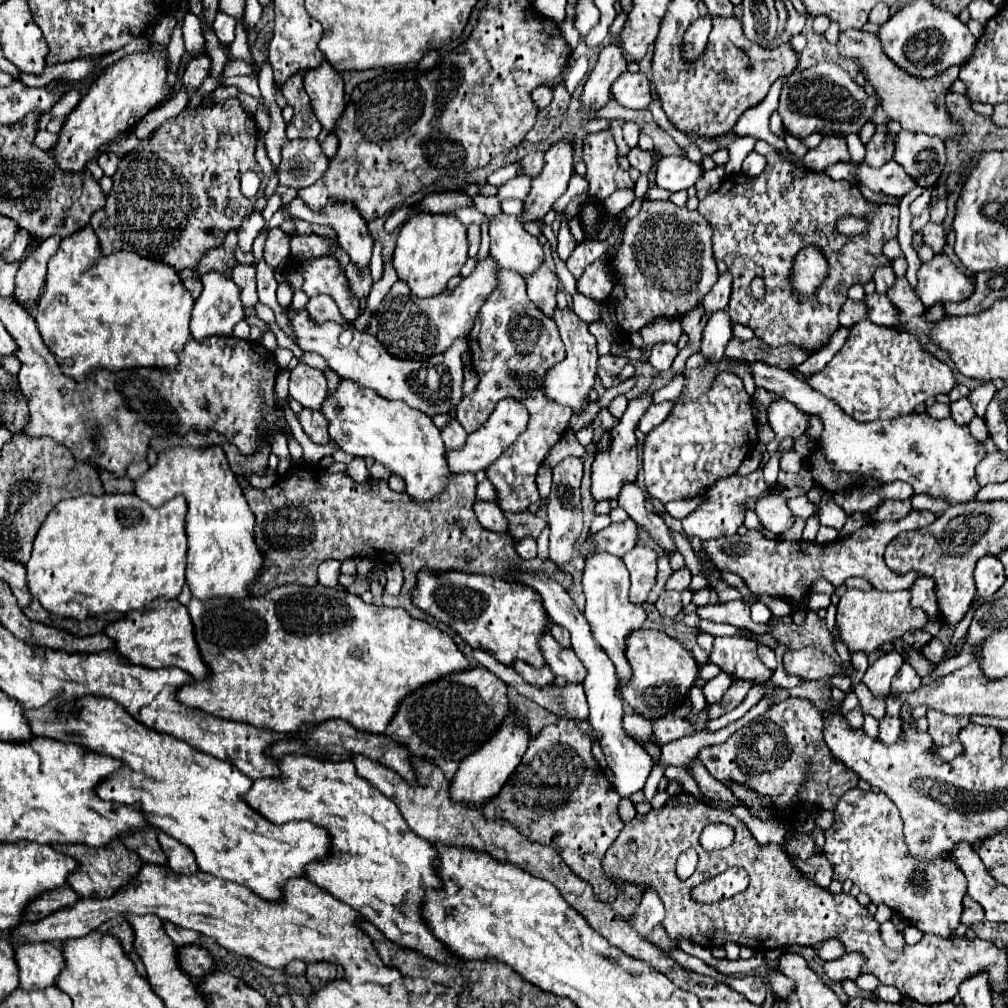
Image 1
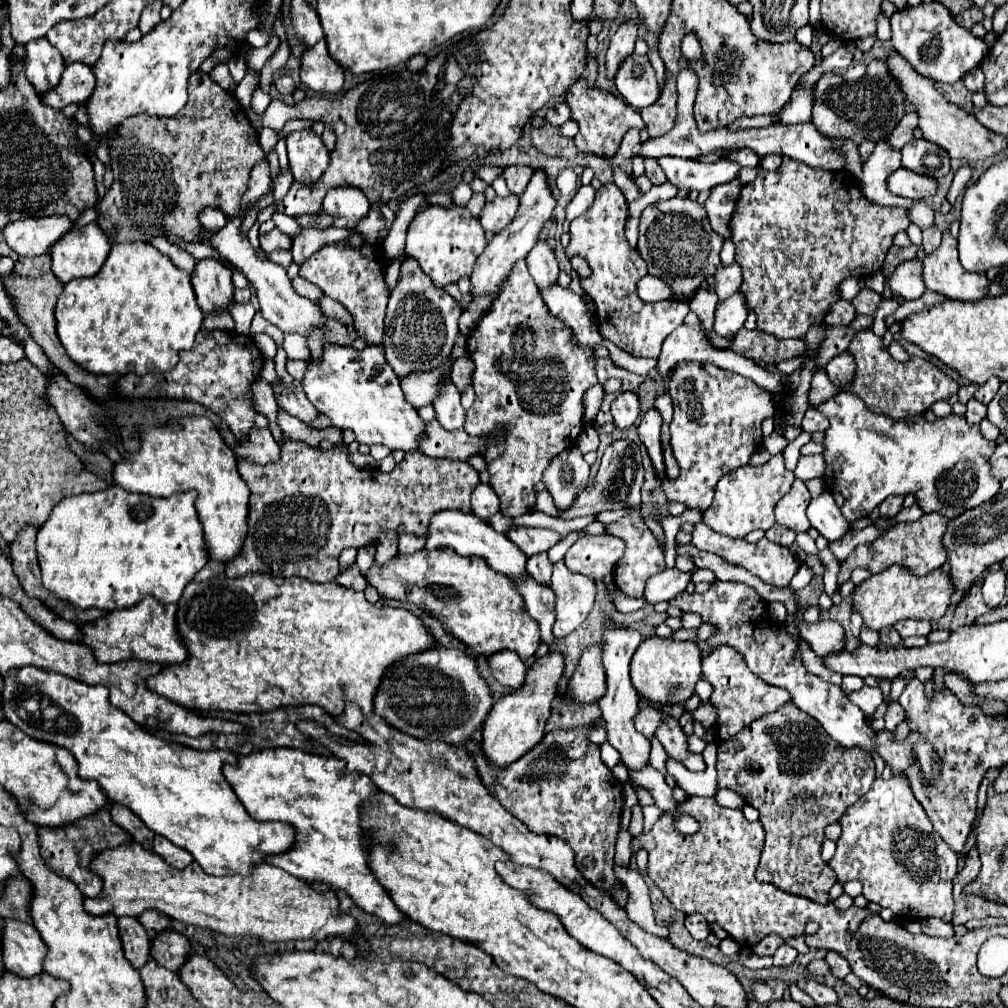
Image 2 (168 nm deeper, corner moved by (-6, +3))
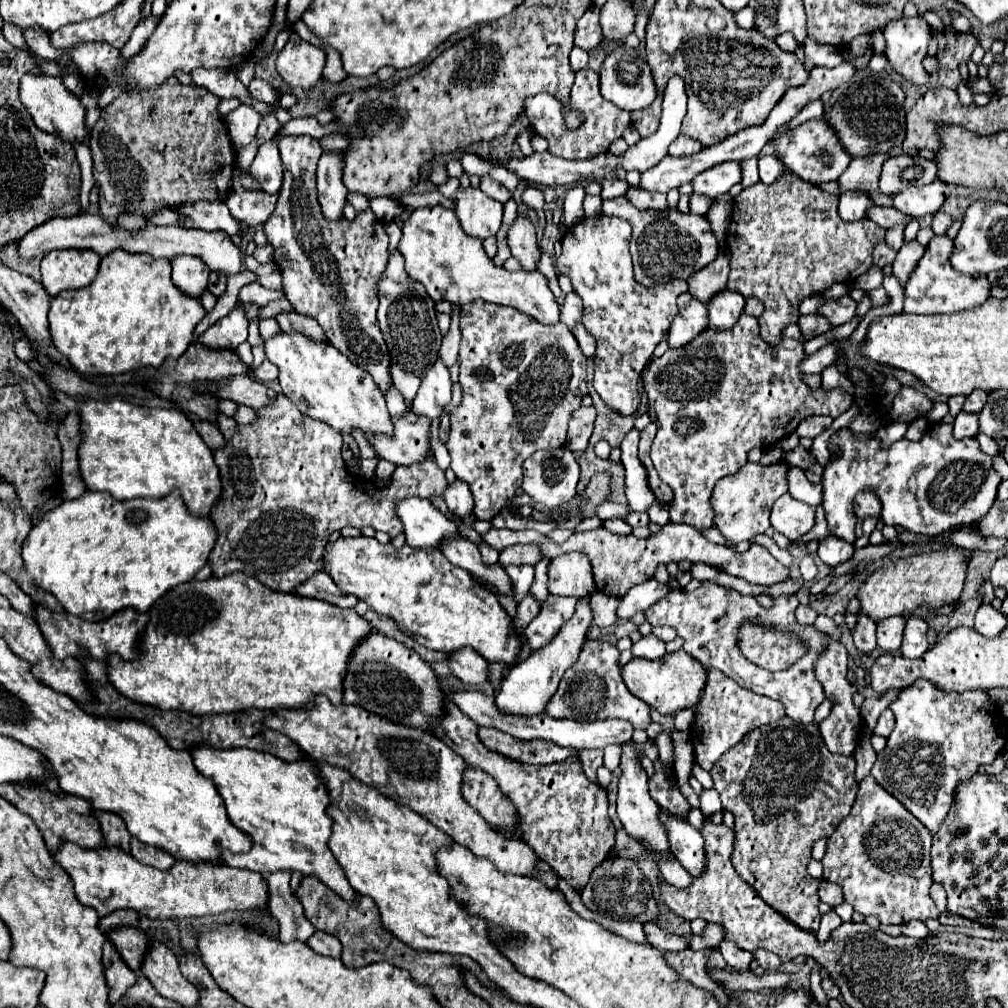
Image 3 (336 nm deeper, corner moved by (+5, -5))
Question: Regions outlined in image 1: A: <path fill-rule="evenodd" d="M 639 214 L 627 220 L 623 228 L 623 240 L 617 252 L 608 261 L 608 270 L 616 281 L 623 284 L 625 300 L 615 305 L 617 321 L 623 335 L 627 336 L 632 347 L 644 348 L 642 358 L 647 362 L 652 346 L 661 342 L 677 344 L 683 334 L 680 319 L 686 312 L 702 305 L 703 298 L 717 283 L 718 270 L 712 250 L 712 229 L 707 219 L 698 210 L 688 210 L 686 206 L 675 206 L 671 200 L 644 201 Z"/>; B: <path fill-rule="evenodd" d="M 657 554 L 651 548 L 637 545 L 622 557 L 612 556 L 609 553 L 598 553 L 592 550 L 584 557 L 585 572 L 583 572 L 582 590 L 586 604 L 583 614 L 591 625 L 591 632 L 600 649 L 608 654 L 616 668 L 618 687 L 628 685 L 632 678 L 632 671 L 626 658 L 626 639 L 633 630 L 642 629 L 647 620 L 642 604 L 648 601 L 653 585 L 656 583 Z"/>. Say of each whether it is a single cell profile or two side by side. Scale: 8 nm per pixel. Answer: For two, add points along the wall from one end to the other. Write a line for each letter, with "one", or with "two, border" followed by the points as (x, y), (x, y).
A: two, border (680, 318), (660, 317), (626, 335)
B: two, border (622, 557), (621, 559), (629, 575), (628, 597), (633, 602), (641, 605)

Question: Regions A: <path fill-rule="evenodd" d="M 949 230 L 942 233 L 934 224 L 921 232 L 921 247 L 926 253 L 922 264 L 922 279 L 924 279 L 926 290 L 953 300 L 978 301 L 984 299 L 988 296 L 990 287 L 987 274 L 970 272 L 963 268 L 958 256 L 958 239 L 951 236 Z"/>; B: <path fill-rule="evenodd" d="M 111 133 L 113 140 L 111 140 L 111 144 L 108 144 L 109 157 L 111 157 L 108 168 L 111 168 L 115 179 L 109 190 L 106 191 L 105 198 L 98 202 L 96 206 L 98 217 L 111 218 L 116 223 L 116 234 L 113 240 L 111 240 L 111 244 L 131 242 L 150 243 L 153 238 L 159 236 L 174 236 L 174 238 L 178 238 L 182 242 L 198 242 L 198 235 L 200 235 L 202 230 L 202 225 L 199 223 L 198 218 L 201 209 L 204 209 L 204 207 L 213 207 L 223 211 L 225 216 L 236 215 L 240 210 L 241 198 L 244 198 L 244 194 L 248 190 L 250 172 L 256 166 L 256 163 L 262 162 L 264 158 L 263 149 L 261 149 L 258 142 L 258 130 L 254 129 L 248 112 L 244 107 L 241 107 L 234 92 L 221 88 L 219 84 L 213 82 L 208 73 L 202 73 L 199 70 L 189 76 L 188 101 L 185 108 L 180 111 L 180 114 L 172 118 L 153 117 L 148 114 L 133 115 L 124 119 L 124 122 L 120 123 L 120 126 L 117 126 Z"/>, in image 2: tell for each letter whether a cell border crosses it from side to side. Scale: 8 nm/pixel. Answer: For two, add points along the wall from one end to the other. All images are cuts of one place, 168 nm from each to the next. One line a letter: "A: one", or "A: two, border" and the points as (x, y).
A: two, border (943, 233), (938, 246), (926, 254)
B: one

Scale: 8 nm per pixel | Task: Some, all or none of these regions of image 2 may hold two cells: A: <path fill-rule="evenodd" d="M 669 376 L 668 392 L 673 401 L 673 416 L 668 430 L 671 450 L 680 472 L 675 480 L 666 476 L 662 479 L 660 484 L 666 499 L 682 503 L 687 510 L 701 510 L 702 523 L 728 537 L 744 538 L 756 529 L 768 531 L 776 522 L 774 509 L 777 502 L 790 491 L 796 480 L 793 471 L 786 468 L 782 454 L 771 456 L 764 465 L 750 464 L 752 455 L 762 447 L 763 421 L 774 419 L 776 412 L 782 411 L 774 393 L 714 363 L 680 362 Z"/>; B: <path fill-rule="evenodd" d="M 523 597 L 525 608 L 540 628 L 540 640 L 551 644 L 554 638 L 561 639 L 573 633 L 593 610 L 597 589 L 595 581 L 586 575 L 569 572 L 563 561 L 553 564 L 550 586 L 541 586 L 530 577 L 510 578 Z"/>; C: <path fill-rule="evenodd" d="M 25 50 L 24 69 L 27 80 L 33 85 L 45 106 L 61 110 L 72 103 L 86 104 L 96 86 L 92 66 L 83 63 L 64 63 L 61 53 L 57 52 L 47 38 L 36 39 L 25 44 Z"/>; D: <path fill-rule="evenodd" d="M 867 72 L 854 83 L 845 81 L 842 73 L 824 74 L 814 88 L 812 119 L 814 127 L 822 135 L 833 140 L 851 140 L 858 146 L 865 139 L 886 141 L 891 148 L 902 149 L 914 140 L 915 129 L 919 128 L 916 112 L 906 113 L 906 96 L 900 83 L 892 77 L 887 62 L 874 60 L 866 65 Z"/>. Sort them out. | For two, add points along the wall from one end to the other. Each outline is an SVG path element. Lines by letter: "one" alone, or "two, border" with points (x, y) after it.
A: two, border (749, 464), (747, 463), (735, 470), (731, 470), (716, 483), (711, 505), (703, 512)
B: two, border (550, 586), (554, 598), (555, 618), (551, 628), (554, 637)
C: two, border (66, 64), (56, 86), (40, 96)
D: two, border (905, 115), (886, 136), (886, 140)

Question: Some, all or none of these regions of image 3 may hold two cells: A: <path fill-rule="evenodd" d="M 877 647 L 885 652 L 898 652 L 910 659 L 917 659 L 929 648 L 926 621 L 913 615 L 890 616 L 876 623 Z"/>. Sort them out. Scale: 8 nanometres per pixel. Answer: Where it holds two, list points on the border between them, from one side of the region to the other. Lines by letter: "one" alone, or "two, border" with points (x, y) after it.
A: two, border (907, 617), (899, 646), (900, 649)

